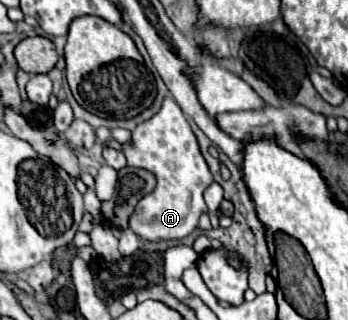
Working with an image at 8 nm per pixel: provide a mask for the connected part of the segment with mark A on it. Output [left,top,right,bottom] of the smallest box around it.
[120,97,214,241]

